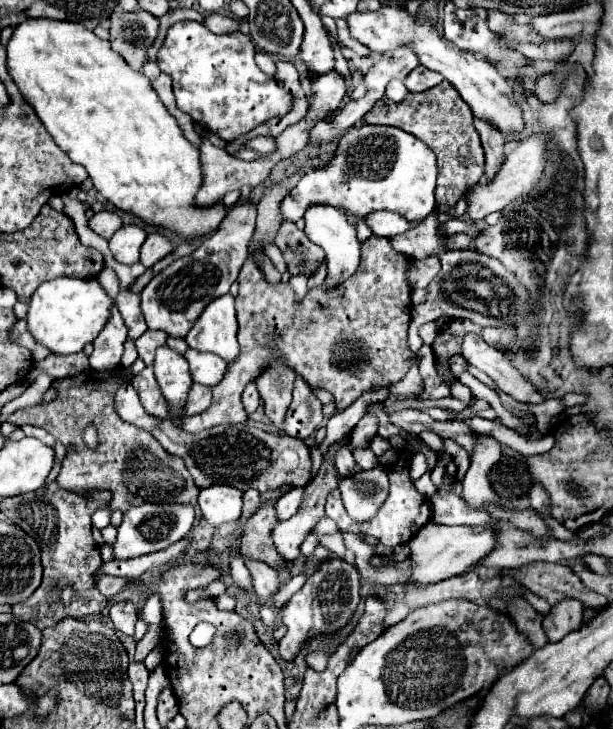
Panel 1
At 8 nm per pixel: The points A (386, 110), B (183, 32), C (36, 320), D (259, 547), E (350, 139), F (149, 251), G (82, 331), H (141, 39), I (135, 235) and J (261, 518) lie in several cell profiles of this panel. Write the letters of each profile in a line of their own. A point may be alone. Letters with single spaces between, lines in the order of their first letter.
A
B
C G
D J
E
F
H
I

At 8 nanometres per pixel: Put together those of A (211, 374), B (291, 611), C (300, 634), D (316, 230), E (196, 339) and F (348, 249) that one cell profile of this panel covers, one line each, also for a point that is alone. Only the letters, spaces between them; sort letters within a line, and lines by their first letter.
A
B C
D F
E

